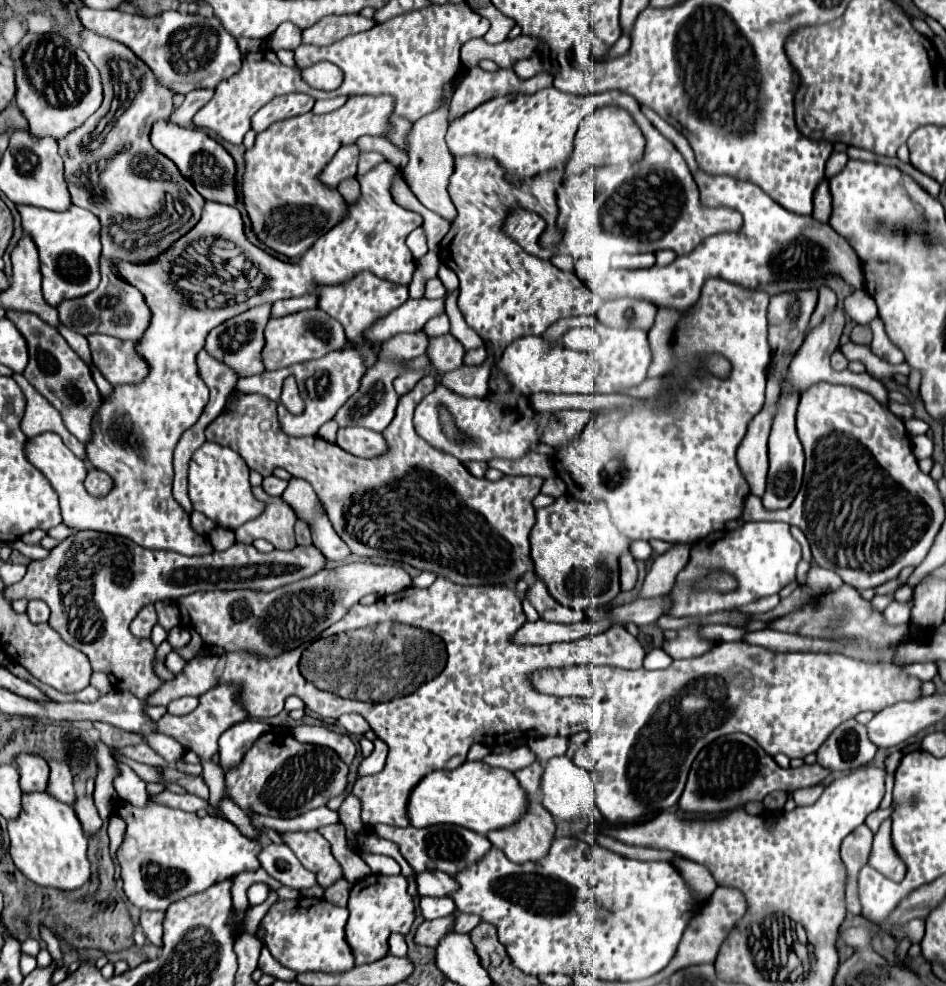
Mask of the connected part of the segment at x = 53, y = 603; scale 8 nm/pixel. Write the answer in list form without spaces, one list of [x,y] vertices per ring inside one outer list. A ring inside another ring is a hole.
[[[80,530],[62,540],[46,560],[32,560],[26,576],[14,586],[6,586],[2,594],[8,602],[16,602],[20,598],[44,600],[52,612],[50,624],[64,642],[82,650],[88,656],[92,670],[104,672],[114,690],[132,692],[136,698],[146,702],[150,694],[164,684],[164,680],[154,672],[156,646],[148,638],[132,636],[128,628],[140,608],[154,604],[156,600],[172,598],[172,602],[176,602],[178,598],[198,590],[270,592],[308,578],[324,570],[326,564],[328,558],[314,544],[262,554],[254,546],[236,542],[226,552],[182,556],[176,552],[150,550],[122,536]],[[88,572],[94,572],[94,582],[90,586]]]

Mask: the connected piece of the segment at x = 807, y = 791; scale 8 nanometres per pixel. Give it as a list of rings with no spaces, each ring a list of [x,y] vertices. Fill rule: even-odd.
[[[812,786],[812,788],[802,788],[802,790],[796,790],[792,796],[794,796],[794,802],[796,806],[802,806],[802,804],[812,804],[820,794],[822,794],[824,786]]]

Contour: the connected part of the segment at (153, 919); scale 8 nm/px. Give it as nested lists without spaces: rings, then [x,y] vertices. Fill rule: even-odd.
[[[142,912],[140,916],[140,926],[154,946],[162,948],[162,922],[164,922],[164,912]]]

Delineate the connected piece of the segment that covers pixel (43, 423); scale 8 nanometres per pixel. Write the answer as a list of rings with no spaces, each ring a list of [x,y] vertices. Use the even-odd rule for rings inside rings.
[[[14,373],[12,378],[16,380],[16,384],[22,388],[24,396],[26,396],[26,414],[22,418],[22,430],[26,432],[28,438],[38,436],[42,432],[56,432],[62,436],[64,444],[84,462],[88,462],[86,458],[86,448],[82,442],[78,442],[62,424],[62,418],[58,414],[58,410],[42,398],[42,394],[38,394],[36,389],[26,382],[26,378],[22,374]]]

